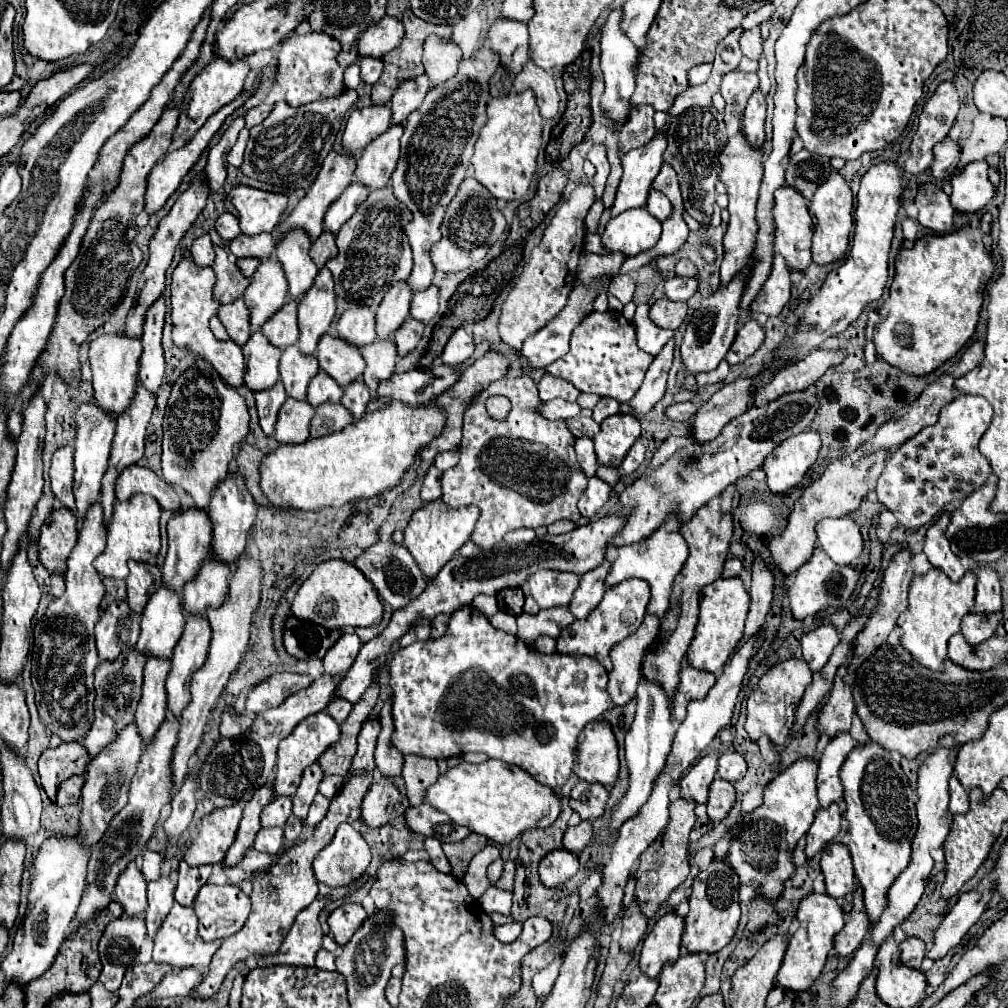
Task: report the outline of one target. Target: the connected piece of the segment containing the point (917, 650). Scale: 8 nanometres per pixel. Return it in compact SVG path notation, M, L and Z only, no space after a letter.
M931 568L925 576L919 576L911 582L909 586L909 606L907 610L897 618L897 626L903 630L901 634L901 646L911 652L915 662L921 662L925 668L941 672L943 670L943 662L947 660L947 642L953 634L959 632L959 624L961 618L973 608L973 600L975 600L975 574L967 572L959 582L949 582L949 578L945 576L943 570L935 570Z

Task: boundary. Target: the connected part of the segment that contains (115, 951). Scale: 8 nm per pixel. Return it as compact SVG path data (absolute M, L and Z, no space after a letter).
M143 914L139 918L121 916L105 926L99 942L99 958L103 964L99 980L105 984L107 990L119 990L123 974L135 964L135 958L145 938L147 930Z

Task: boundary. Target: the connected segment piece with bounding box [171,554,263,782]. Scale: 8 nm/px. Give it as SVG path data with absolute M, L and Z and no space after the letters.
M245 554L237 562L237 570L231 576L227 602L223 602L221 608L217 608L217 610L207 610L207 618L209 618L209 624L211 624L211 630L213 630L211 650L209 650L209 656L205 660L205 666L201 666L201 670L197 670L197 674L193 674L191 702L181 712L179 742L173 748L173 764L171 764L175 782L181 782L183 776L187 774L189 758L195 754L195 750L197 750L197 746L201 742L201 736L203 736L205 726L209 722L211 710L213 710L217 698L221 696L221 692L225 690L233 670L239 666L239 662L243 658L243 652L247 650L253 612L257 610L259 596L261 596L261 580L263 580L263 568L261 568L259 560L255 560L251 554Z

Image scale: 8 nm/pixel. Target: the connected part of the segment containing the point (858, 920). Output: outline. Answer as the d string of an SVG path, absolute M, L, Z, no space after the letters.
M857 884L855 896L853 896L853 908L849 912L849 918L845 922L845 926L841 928L841 932L835 936L835 950L841 956L849 956L853 954L859 944L863 942L865 934L869 932L869 918L867 918L867 910L863 904L863 890Z

